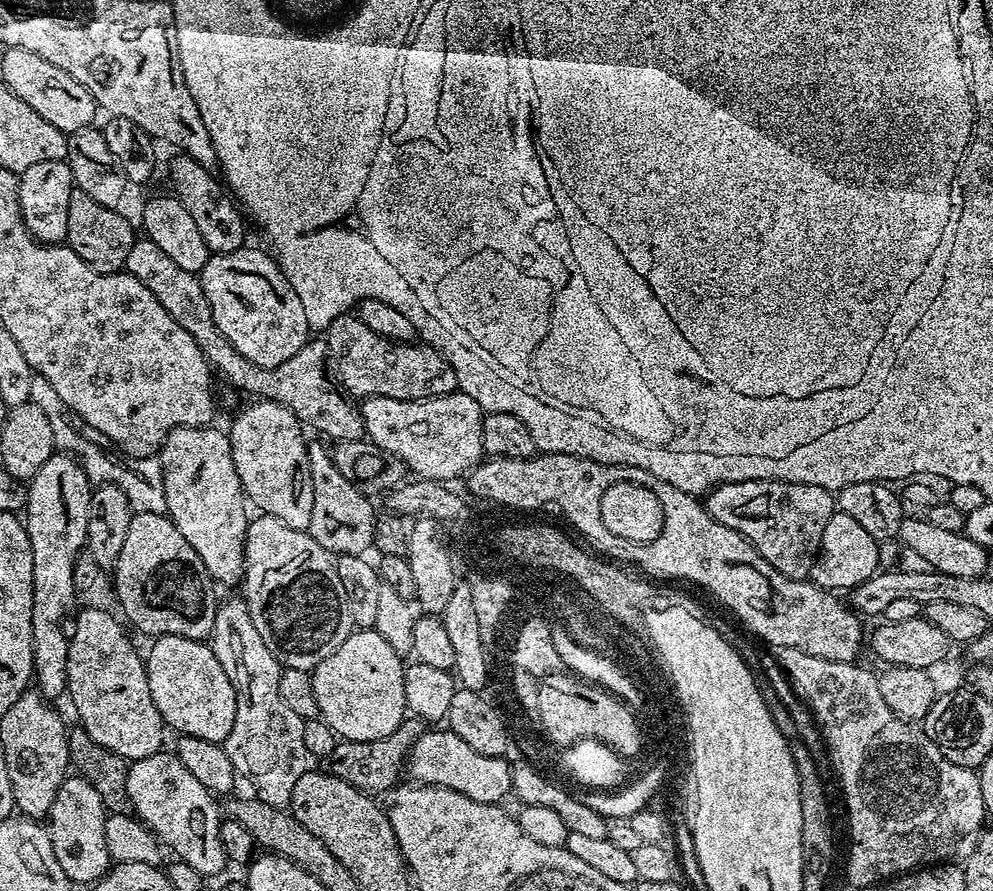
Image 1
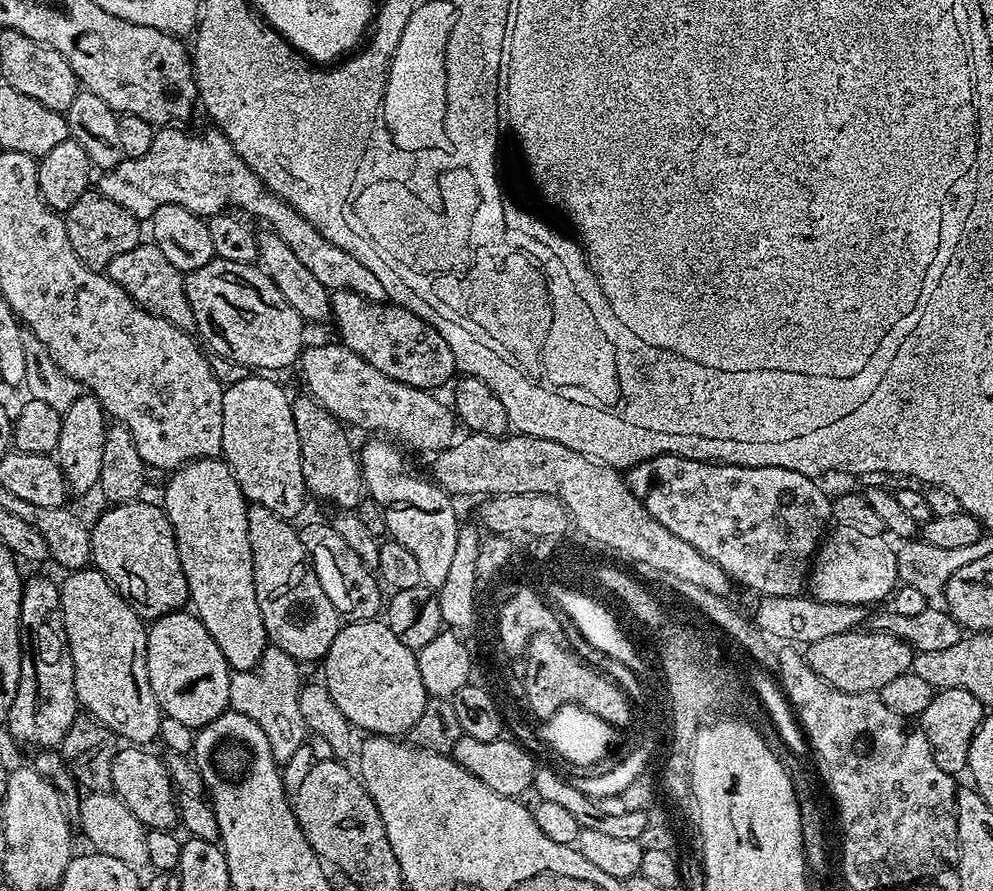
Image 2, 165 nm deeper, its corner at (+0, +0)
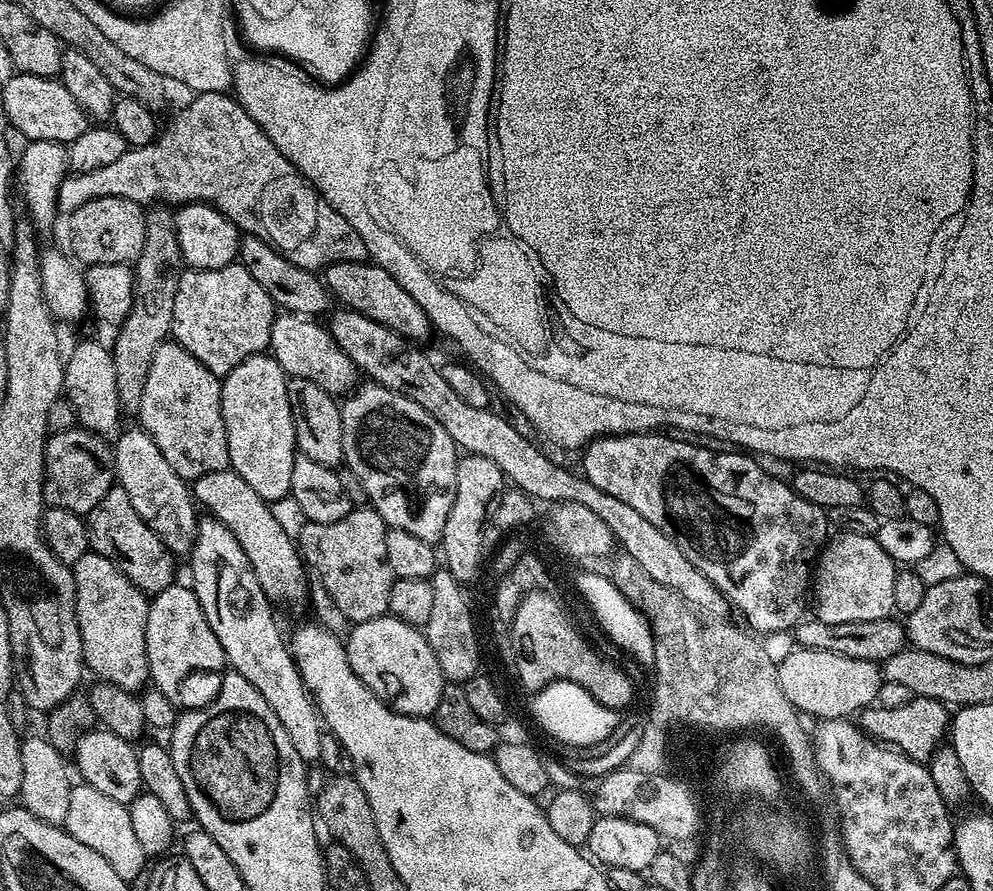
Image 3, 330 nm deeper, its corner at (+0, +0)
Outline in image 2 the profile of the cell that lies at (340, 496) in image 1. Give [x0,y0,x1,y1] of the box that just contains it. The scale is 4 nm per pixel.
[292,395,365,510]

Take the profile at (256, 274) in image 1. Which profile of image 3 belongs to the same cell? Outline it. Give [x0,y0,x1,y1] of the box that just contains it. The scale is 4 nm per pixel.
[170,262,278,378]

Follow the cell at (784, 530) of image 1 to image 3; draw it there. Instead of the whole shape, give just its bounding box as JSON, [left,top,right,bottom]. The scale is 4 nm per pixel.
[583,432,830,634]

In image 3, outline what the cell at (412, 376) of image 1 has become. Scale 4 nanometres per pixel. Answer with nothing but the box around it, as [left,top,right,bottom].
[323,260,434,342]

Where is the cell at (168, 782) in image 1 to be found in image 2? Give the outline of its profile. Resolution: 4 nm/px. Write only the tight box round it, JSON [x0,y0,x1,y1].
[112,746,178,830]

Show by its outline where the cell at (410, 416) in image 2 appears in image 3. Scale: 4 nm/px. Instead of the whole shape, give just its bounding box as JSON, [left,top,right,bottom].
[270,314,358,398]

